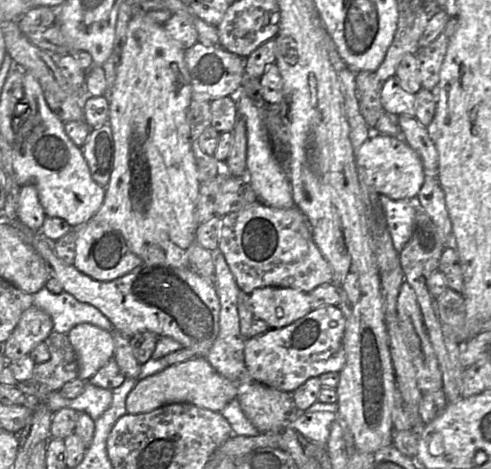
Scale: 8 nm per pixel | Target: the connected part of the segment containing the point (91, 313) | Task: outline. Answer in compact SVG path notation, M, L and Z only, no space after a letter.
M46 286L33 294L34 306L46 312L52 319L52 330L67 334L74 326L90 323L111 333L113 325L97 308L78 301L73 295L62 291L53 294Z

